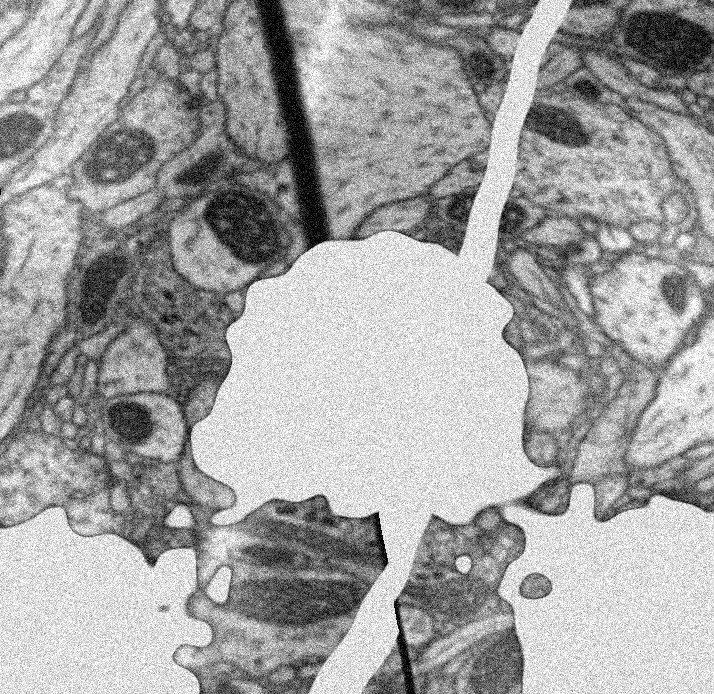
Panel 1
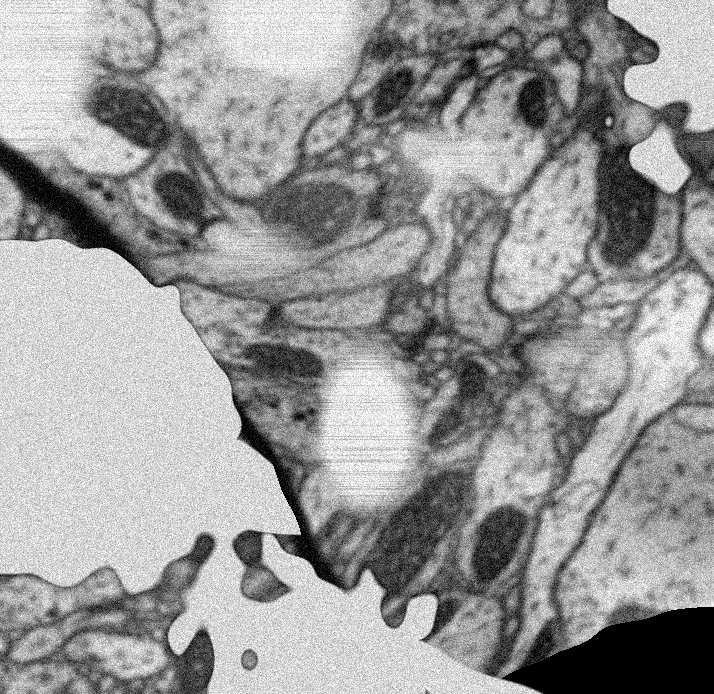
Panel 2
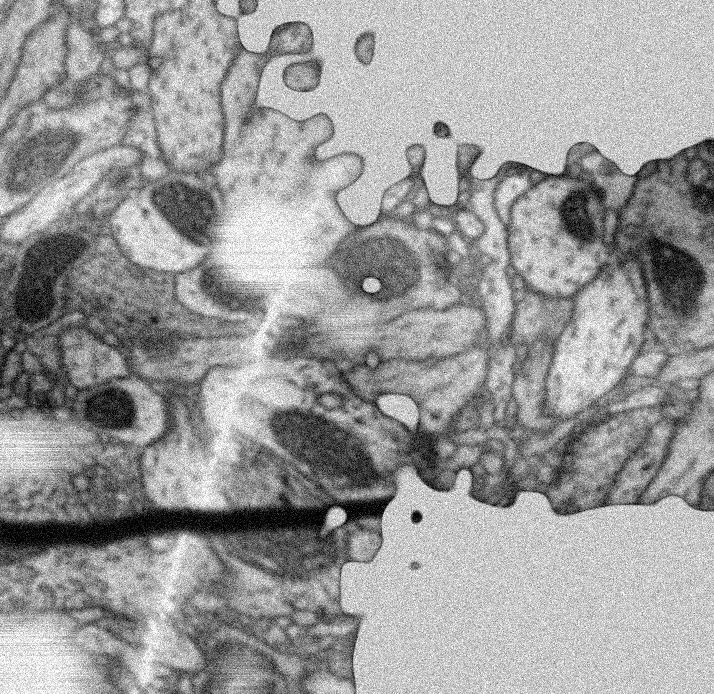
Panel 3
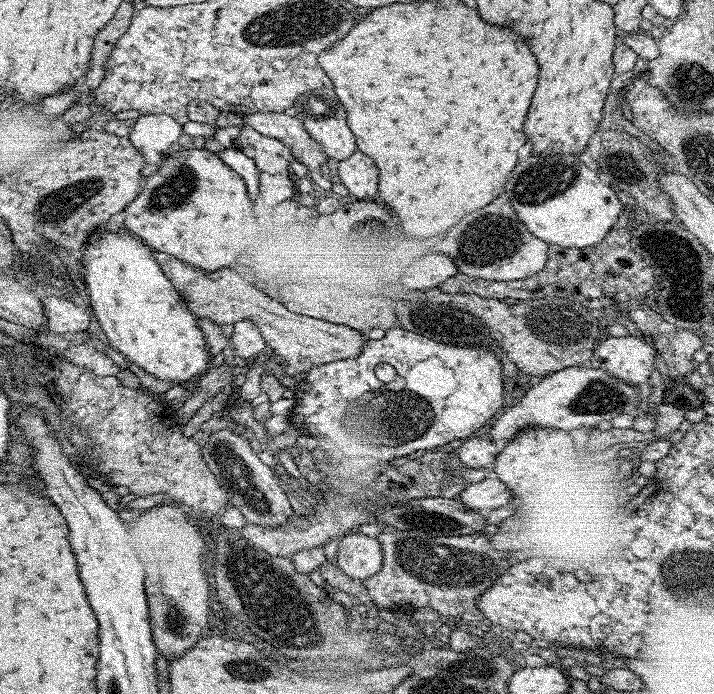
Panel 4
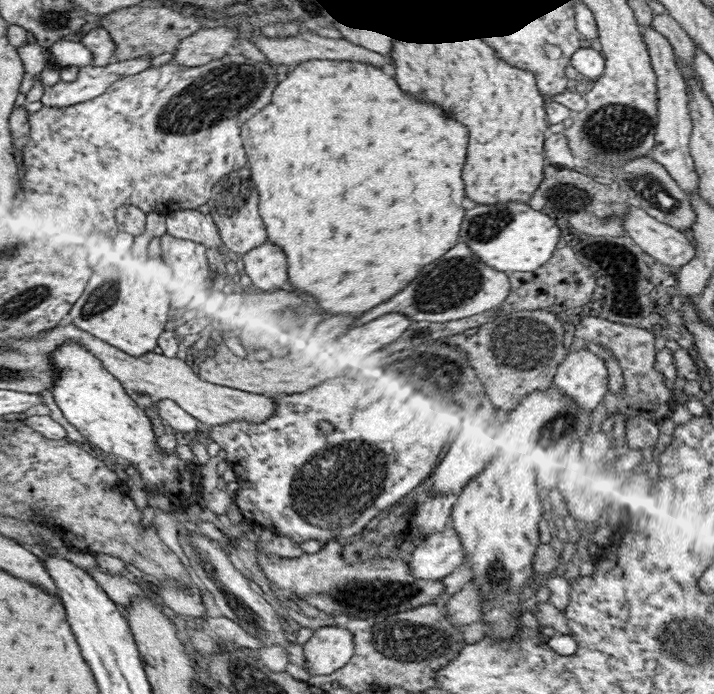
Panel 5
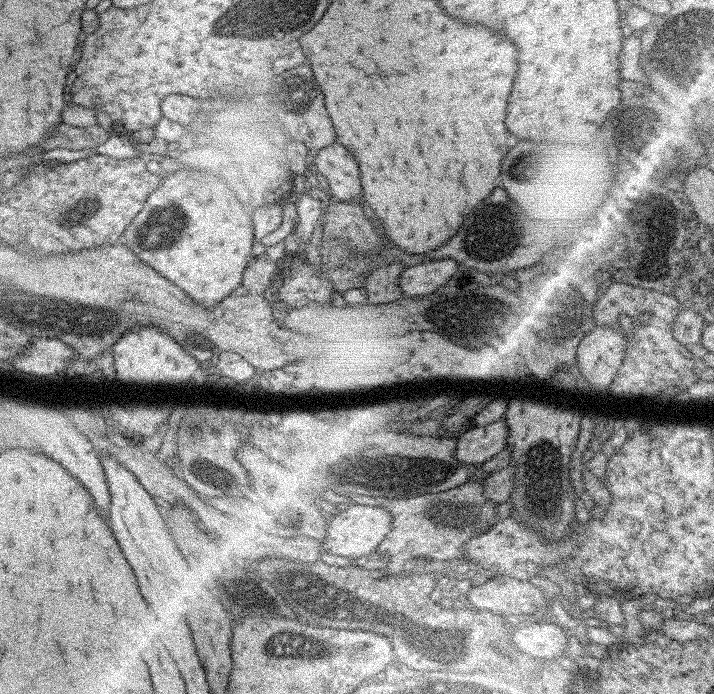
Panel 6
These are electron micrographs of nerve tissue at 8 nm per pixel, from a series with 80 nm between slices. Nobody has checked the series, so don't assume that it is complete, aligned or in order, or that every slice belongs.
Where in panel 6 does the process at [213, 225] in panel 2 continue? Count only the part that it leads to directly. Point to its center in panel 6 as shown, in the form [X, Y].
[422, 280]

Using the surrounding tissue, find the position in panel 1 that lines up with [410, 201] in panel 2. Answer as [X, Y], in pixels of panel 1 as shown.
[546, 343]

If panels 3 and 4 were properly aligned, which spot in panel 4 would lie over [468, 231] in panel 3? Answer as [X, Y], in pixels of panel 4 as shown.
[292, 216]

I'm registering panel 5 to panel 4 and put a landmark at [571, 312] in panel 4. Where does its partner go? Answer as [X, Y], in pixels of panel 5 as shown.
[534, 328]

